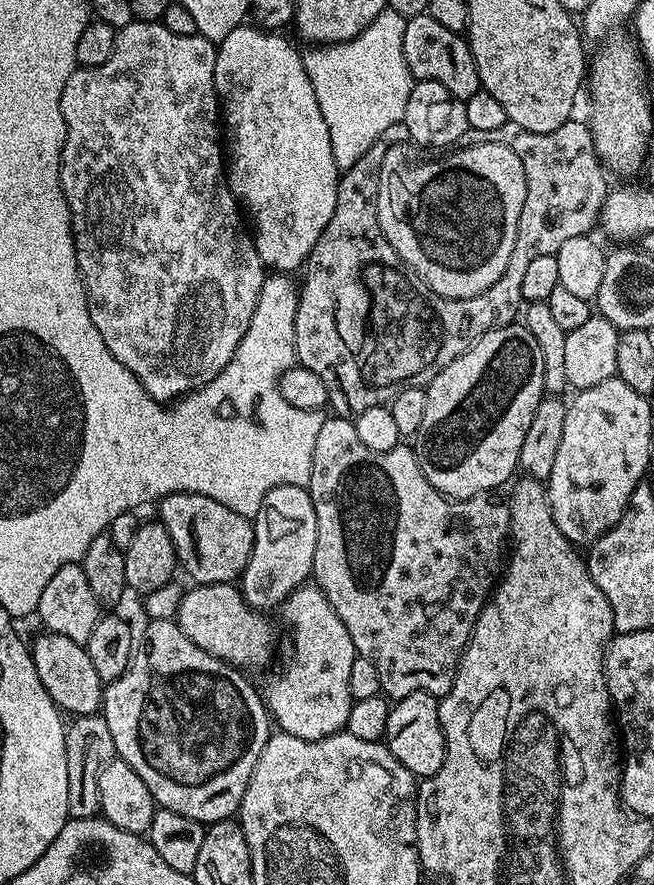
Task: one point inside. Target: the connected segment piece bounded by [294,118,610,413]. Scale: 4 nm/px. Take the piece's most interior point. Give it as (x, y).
(362, 317)

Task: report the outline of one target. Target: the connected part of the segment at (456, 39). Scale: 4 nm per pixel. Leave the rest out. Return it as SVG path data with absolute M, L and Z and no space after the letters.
M427 14L405 19L402 54L406 54L406 66L416 80L442 82L442 86L446 86L450 94L454 94L462 101L481 91L478 66L474 62L474 54L467 39L459 32L446 30L446 26L434 22L434 18Z

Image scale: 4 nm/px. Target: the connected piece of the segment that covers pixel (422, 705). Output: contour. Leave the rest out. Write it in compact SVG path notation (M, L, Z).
M411 692L395 701L388 710L383 743L413 776L427 778L438 774L444 761L444 731L440 725L439 699L425 692Z

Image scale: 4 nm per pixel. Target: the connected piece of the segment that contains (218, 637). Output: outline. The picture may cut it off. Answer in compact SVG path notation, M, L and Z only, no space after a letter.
M235 583L198 584L185 591L176 623L206 654L224 660L234 668L264 668L276 652L276 628L263 611L256 611L244 601Z

